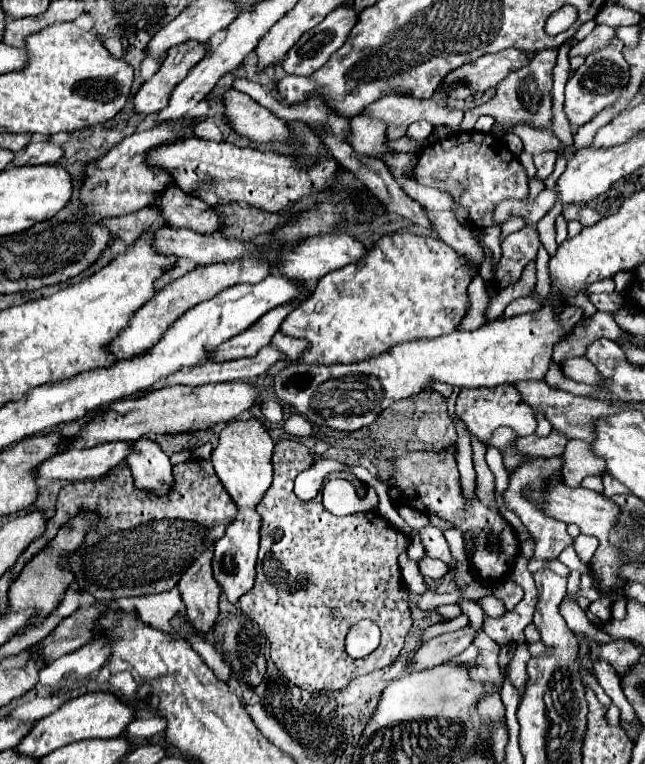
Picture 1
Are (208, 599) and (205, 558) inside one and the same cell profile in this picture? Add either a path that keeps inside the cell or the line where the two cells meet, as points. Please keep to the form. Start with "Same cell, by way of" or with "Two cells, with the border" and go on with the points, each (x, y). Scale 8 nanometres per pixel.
Same cell, by way of (212, 588)

